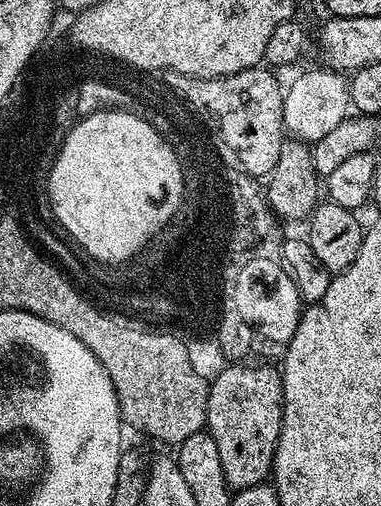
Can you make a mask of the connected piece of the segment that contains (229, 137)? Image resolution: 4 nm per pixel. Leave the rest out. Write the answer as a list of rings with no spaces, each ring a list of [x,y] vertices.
[[[267,66],[246,68],[237,74],[218,76],[208,80],[194,78],[184,79],[186,97],[190,111],[211,118],[217,110],[219,129],[216,137],[225,134],[225,142],[231,142],[233,150],[237,150],[237,158],[241,160],[243,171],[248,177],[270,177],[281,154],[285,130],[277,130],[277,114],[283,114],[284,85],[279,85],[276,73]]]

